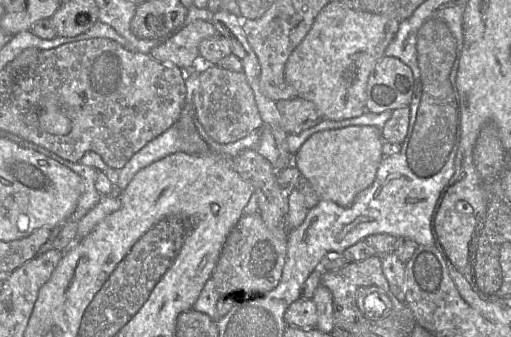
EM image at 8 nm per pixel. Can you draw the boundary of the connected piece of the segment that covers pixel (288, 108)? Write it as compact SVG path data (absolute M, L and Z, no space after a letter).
M300 97L276 102L281 125L287 134L298 134L319 124L323 118L311 101Z

